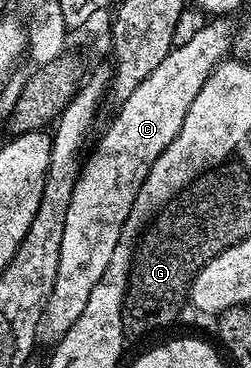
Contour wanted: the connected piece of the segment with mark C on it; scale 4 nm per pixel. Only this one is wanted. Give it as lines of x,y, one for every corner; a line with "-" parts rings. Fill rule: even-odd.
208,21
188,43
172,48
165,60
137,84
137,89
118,103
115,119
96,144
95,151
88,158
86,155
73,188
73,200
69,200
69,212
65,212
57,276
39,317
40,343
60,342
65,332
77,324
77,316
85,312
93,287
105,276
105,268
109,268
109,260
113,260
113,252
121,244
123,225
127,217
132,217
137,192
145,176
149,176
149,168
153,168
157,156
181,132
185,112
189,112
189,104
201,92
201,84
209,78
211,69
228,57
232,35
219,22
222,21

